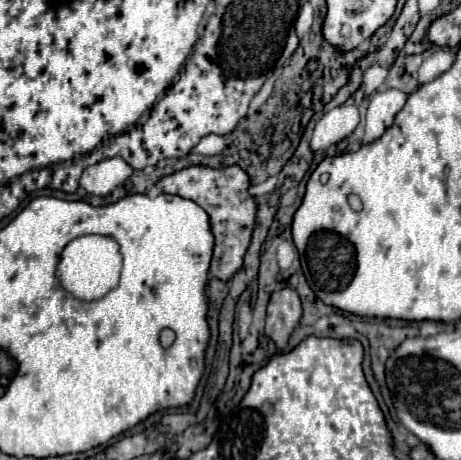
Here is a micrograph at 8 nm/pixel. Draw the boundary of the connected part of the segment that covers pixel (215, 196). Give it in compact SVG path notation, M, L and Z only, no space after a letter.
M195 165L195 167L175 171L173 175L159 179L157 183L157 187L163 193L191 199L207 211L211 219L211 231L215 235L211 275L223 281L229 281L241 269L245 251L251 243L251 233L253 233L255 217L257 217L257 205L255 205L255 199L247 191L249 185L251 185L249 175L239 165L231 165L225 169L209 169L209 167Z

